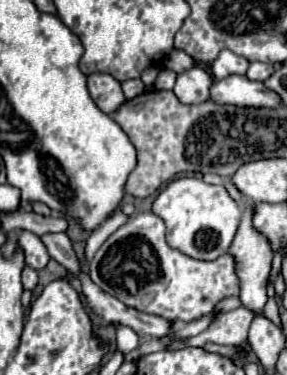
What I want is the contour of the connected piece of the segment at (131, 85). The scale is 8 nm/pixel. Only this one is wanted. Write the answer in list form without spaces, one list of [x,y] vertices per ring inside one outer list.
[[[139,78],[121,82],[121,88],[123,88],[123,94],[125,94],[127,100],[131,100],[131,98],[135,98],[135,96],[139,96],[139,94],[145,92],[145,84],[143,84]]]

